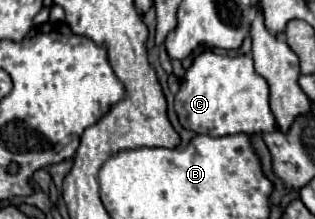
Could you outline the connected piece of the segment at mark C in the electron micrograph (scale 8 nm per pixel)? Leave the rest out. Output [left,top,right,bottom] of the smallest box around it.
[175,51,275,137]

